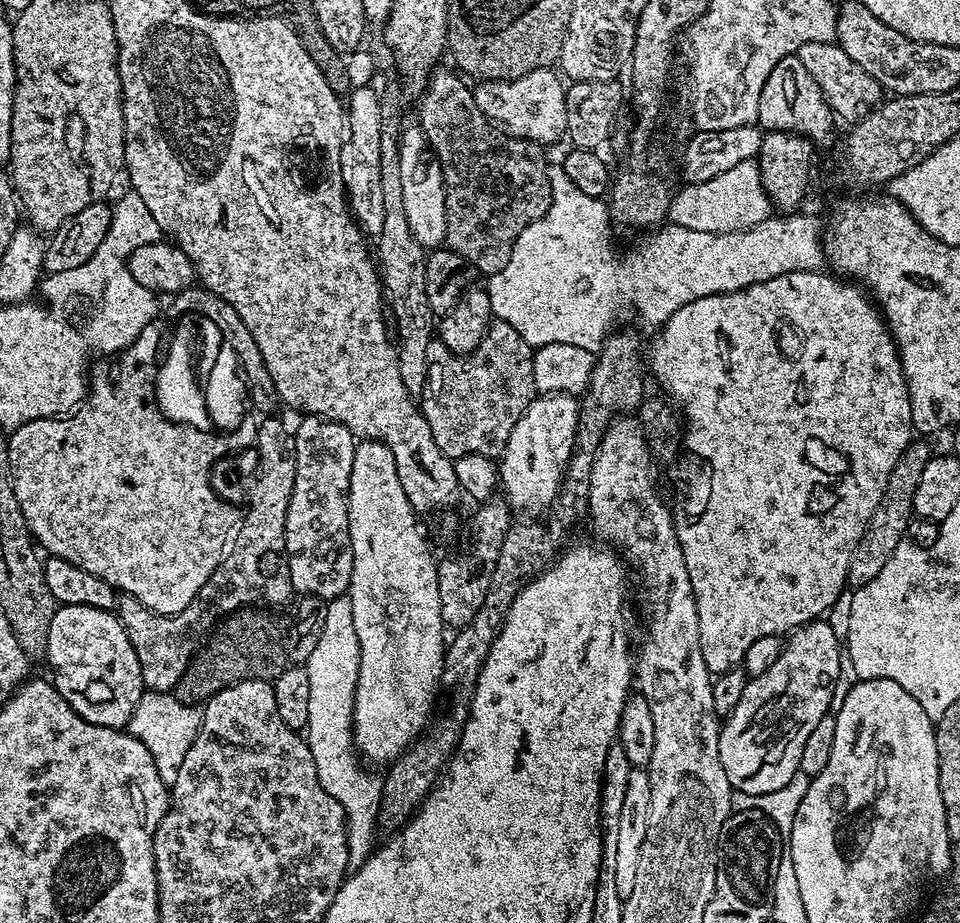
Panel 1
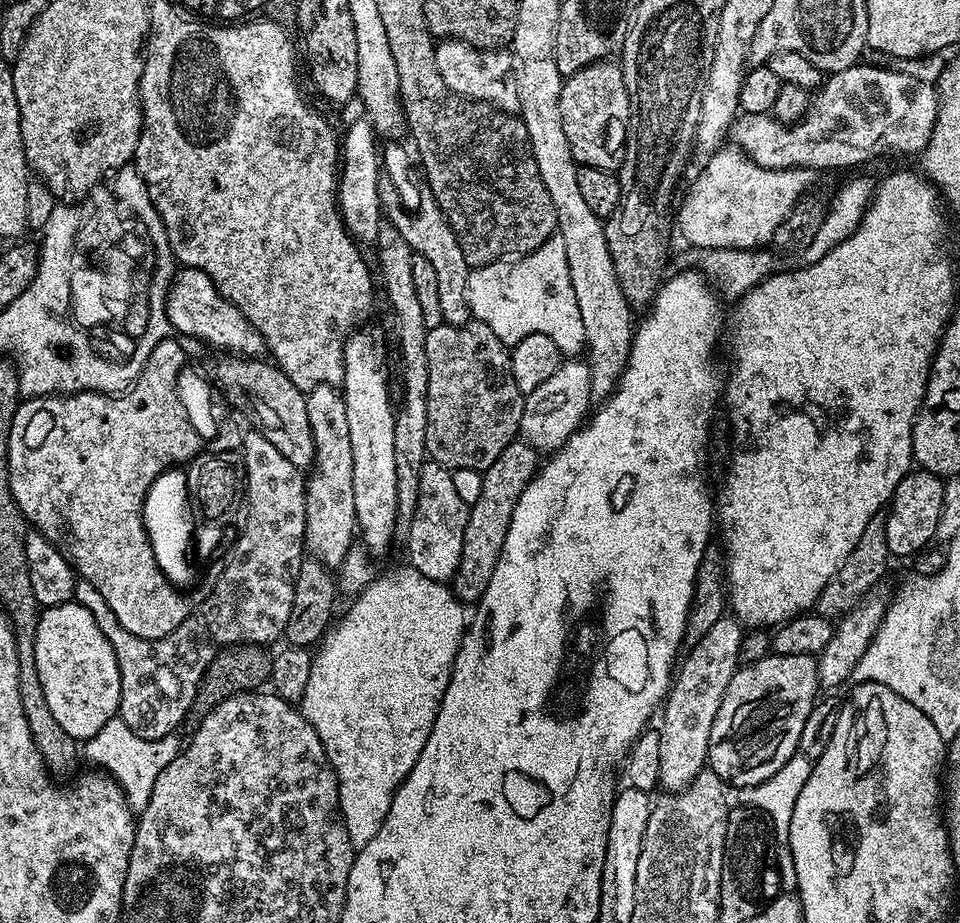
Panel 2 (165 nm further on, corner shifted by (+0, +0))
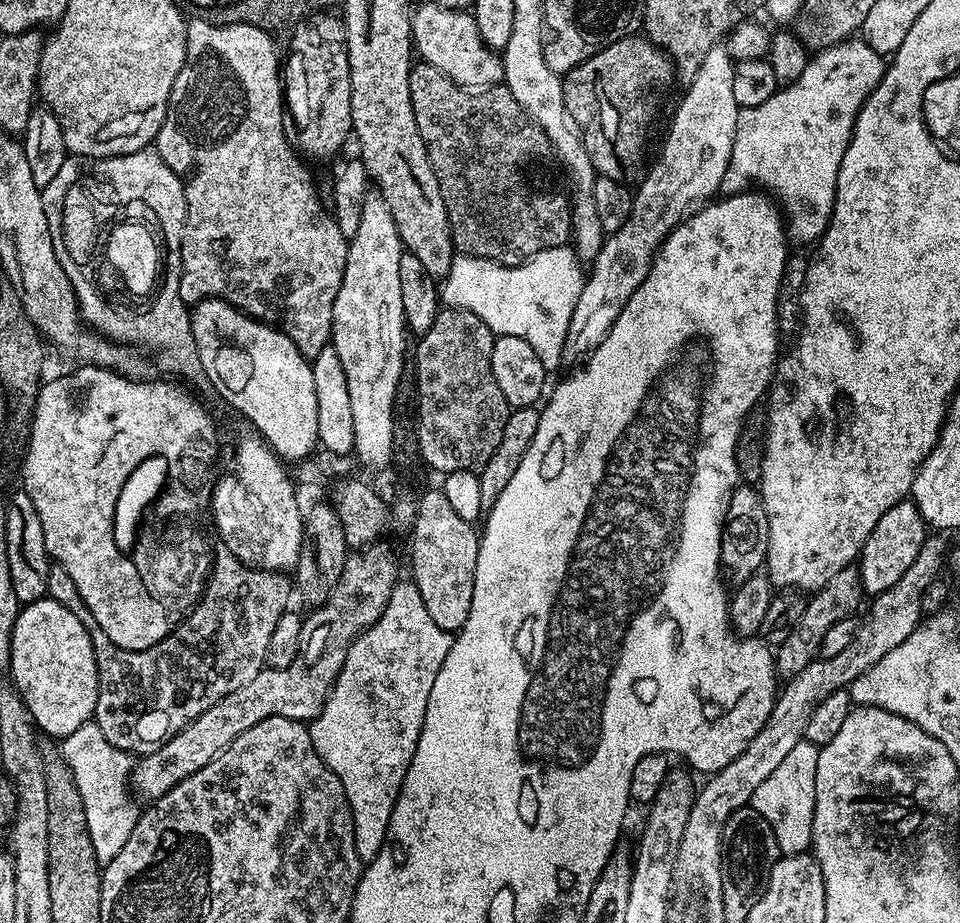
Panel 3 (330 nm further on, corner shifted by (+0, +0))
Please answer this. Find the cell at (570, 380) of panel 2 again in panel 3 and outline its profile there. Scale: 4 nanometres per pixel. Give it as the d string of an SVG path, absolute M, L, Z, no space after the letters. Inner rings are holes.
M714 46L706 58L702 58L698 74L694 74L685 87L683 111L667 128L658 152L660 164L653 163L644 173L635 189L626 226L605 239L595 258L594 268L584 281L566 334L565 361L580 362L592 355L606 338L610 326L614 326L618 314L622 314L634 290L642 286L665 238L693 209L711 201L721 191L741 109L734 98L735 69L736 64L727 47Z

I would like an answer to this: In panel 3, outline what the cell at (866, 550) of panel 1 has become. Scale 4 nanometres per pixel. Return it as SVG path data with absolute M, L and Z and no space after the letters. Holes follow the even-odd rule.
M849 566L838 570L826 586L822 586L817 592L811 593L806 610L800 621L796 623L796 630L786 638L786 642L778 645L774 652L774 663L777 673L781 677L791 678L797 676L806 665L820 656L822 638L834 622L842 622L855 617L856 611L860 608L860 599L865 599L866 593L860 581L859 567Z

